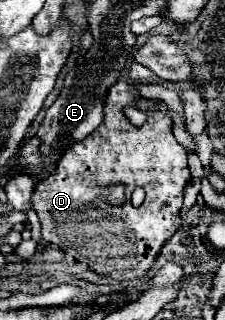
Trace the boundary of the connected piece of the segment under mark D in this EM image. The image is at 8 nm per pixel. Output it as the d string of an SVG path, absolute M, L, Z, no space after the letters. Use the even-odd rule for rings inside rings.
M114 83L104 99L102 125L86 139L70 143L60 155L56 171L48 179L40 179L32 191L32 207L40 217L44 243L60 247L66 255L78 263L86 263L96 273L132 271L132 279L148 273L160 247L182 227L182 195L190 181L186 149L174 139L170 117L150 111L142 127L132 125L124 117L122 109L134 105L136 95L138 91L132 83ZM110 183L126 185L126 203L120 207L108 207L92 191L94 185ZM134 187L144 187L146 191L142 207L130 203Z

